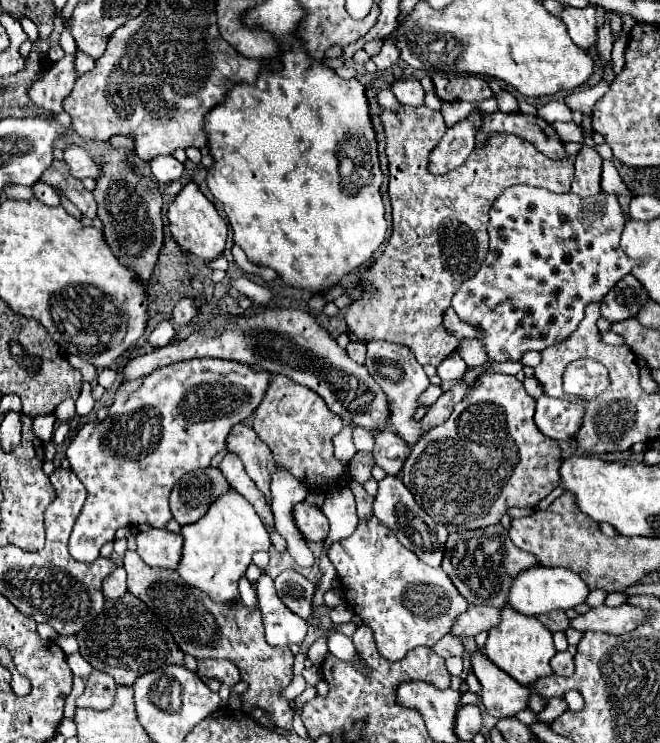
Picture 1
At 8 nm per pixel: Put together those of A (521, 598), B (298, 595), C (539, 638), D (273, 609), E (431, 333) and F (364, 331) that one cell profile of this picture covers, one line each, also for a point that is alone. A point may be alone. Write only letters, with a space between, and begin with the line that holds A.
A
B
C
D
E F

